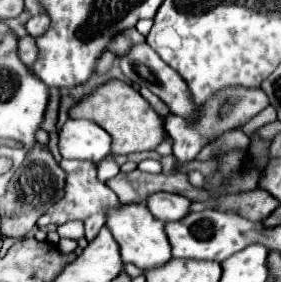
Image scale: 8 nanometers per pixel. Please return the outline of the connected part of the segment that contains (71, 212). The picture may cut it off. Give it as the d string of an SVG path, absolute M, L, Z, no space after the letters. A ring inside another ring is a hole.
M61 160L61 168L67 172L67 186L65 186L65 196L55 202L39 220L37 226L43 228L47 224L65 224L69 220L81 220L85 224L85 238L91 242L99 228L107 220L107 208L117 208L119 200L113 190L109 190L107 184L97 180L97 170L93 162L83 162L83 160Z

